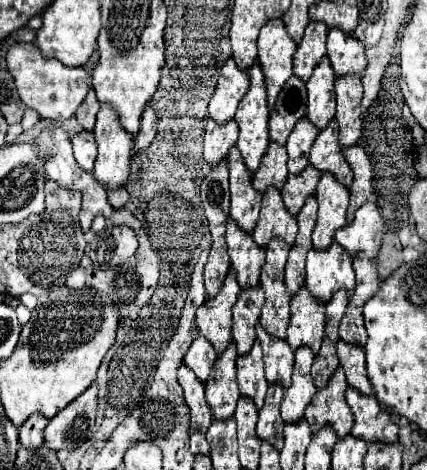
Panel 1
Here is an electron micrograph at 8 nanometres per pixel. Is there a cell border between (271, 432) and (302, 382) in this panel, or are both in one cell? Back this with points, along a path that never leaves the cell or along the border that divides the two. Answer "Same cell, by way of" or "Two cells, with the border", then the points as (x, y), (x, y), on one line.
Two cells, with the border (284, 389), (284, 396), (280, 403), (280, 413), (284, 421)

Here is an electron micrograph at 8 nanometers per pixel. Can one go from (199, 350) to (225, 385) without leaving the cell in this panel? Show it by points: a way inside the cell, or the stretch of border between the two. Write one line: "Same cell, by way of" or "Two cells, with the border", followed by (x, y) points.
Two cells, with the border (204, 384), (208, 382), (209, 374), (212, 373), (213, 364), (215, 363), (215, 360), (217, 360), (218, 354)

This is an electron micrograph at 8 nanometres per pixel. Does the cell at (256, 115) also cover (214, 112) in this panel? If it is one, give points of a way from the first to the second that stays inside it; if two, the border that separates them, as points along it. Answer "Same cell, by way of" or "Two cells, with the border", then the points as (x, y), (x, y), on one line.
Two cells, with the border (234, 119), (239, 102), (243, 99), (243, 96), (245, 96), (245, 94), (247, 94), (247, 92), (249, 91), (250, 76), (248, 70)

